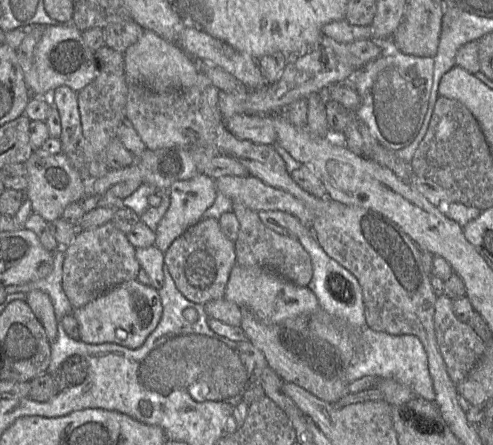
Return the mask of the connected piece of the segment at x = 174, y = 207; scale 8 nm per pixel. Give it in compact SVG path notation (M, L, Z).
M204 174L172 184L167 191L170 204L157 225L154 245L165 253L174 240L202 219L217 193L215 180Z

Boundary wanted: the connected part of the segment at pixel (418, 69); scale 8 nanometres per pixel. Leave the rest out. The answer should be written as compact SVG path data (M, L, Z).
M385 47L382 55L348 76L345 84L350 84L360 97L360 106L355 116L367 126L379 144L396 152L409 146L415 139L428 110L433 70L434 58L407 55L391 47Z

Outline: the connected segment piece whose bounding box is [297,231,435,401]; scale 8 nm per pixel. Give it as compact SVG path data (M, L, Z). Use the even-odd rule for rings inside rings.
M312 231L297 239L311 258L313 274L307 287L317 297L320 307L336 318L331 324L322 324L313 317L309 325L319 337L338 349L347 382L364 376L392 379L411 389L416 396L434 401L427 354L420 339L414 335L391 335L372 330L365 321L363 290L358 279L323 250Z

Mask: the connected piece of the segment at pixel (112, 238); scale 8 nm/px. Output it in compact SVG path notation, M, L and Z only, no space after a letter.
M111 221L91 229L78 229L72 243L63 250L62 289L73 308L86 305L123 282L137 279L141 269L135 258L135 248Z

